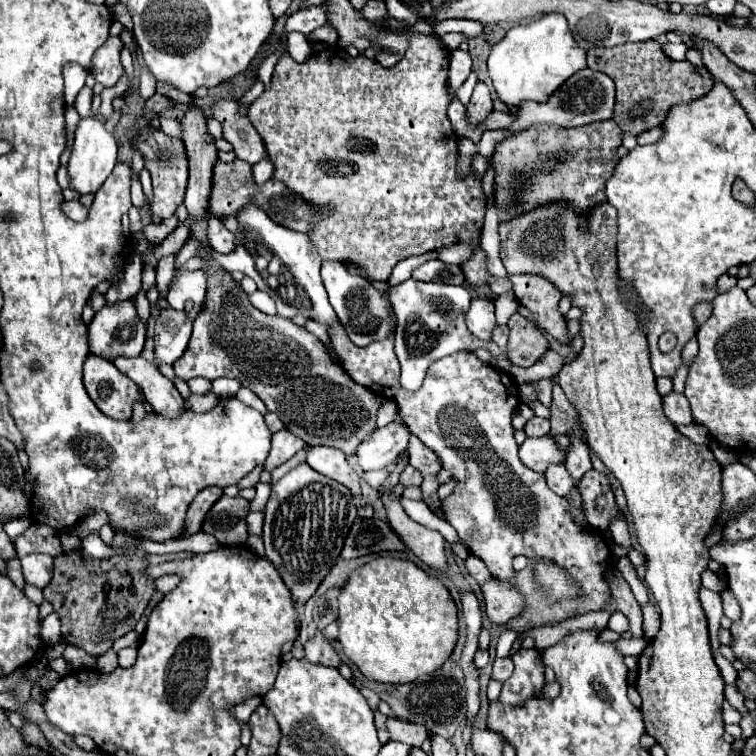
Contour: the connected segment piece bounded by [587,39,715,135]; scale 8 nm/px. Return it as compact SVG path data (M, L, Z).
M647 39L639 43L623 43L611 49L595 47L587 51L587 63L593 71L601 71L615 81L617 105L615 105L615 123L623 133L639 135L649 127L663 125L671 105L689 103L703 97L713 85L715 79L707 73L705 67L691 65L689 61L669 59L659 41Z

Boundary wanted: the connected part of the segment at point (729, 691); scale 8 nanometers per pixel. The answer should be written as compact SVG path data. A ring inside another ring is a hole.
M727 685L727 687L725 687L725 699L727 699L735 709L739 709L743 715L747 715L747 709L745 709L745 705L743 705L745 697L739 693L737 685Z

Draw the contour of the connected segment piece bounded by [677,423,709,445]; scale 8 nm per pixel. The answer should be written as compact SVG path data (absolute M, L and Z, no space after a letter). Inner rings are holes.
M693 423L693 425L681 425L681 427L677 427L677 431L681 433L681 435L685 435L685 437L689 437L693 443L701 443L701 445L705 445L707 441L709 441L709 435L707 435L707 429L703 429L701 425L697 425L697 423Z

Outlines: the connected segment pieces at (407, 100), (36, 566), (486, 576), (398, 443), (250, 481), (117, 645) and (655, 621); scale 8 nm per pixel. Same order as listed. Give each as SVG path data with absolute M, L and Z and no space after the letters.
M431 35L407 37L407 41L409 41L409 49L407 49L405 57L393 67L383 67L379 63L373 63L373 59L367 59L367 57L355 57L353 59L341 47L325 47L323 51L311 55L305 63L297 63L291 59L289 53L283 53L277 67L275 67L269 89L265 89L261 93L261 97L257 97L251 103L249 113L247 113L249 121L259 131L259 135L267 147L269 159L275 163L273 179L283 181L289 189L299 193L305 201L309 201L321 209L325 209L327 205L335 207L333 215L323 219L319 223L319 227L309 233L309 237L311 237L313 245L317 247L317 253L321 255L321 259L337 259L341 263L355 263L371 279L377 279L377 281L387 281L393 267L401 259L407 259L411 255L437 251L441 247L447 247L447 245L453 245L459 241L477 243L479 233L483 229L483 217L487 211L487 197L481 189L481 179L475 179L471 173L465 179L459 179L455 173L457 171L457 135L453 133L451 123L447 119L447 105L451 101L451 97L447 95L449 51L439 43L439 39L435 39Z
M29 554L21 559L25 581L33 587L43 589L53 577L53 557L45 554Z
M469 555L469 557L465 559L465 567L467 567L469 575L471 575L477 583L485 583L485 581L491 579L489 569L487 569L487 567L483 565L483 561L479 561L479 557L475 557L475 555Z
M393 421L381 429L375 429L373 435L363 441L357 449L357 459L363 471L371 471L371 469L381 469L387 463L391 463L401 451L407 449L411 431Z
M258 465L249 475L245 475L245 477L237 483L237 487L239 487L239 489L243 489L243 487L255 487L255 485L259 483L259 475L261 475L263 470L263 465Z
M130 631L123 637L117 639L112 646L112 649L118 653L121 649L127 647L138 647L140 645L140 637L141 635L139 633Z
M651 603L641 605L641 611L643 611L643 635L647 639L653 639L655 633L659 631L659 615Z

